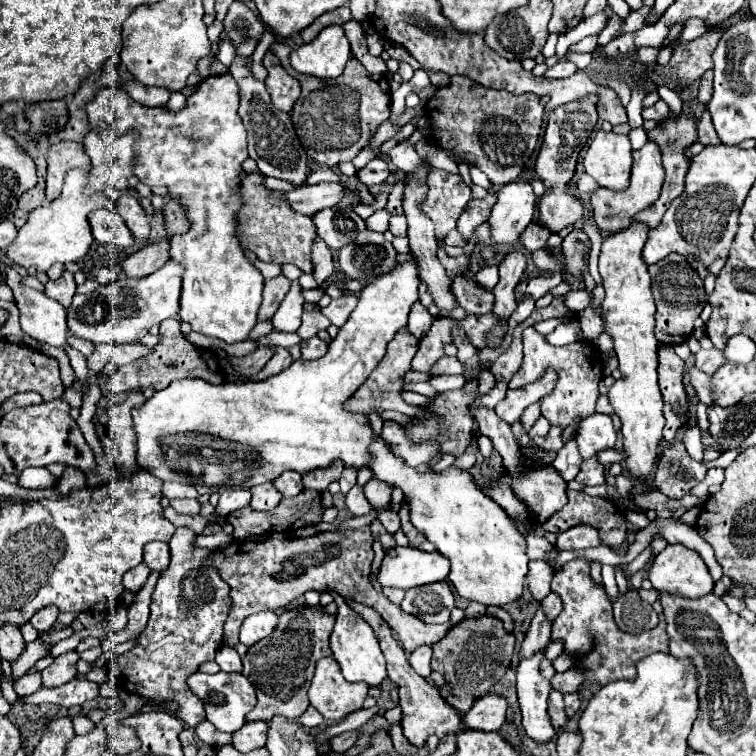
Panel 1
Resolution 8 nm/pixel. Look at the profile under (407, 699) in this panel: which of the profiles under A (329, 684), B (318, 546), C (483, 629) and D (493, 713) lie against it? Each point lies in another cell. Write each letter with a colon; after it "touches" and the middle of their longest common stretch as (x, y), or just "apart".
A: apart
B: touches (381, 618)
C: touches (448, 702)
D: touches (460, 722)

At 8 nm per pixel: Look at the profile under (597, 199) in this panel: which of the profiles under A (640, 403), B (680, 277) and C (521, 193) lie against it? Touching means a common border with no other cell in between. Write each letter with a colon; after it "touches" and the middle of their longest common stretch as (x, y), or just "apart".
A: touches (620, 230)
B: apart
C: apart

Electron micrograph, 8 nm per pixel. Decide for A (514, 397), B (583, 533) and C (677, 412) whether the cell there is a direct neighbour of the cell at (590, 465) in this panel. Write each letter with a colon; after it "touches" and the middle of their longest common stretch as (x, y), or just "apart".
A: apart
B: apart
C: apart

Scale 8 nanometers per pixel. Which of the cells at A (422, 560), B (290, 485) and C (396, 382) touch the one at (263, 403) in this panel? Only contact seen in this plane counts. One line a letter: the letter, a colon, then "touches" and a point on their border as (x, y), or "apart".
A: touches (448, 561)
B: touches (289, 471)
C: touches (367, 378)

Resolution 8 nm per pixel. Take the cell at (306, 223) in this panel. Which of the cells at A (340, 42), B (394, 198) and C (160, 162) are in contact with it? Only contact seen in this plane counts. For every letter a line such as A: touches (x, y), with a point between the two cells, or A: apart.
A: apart
B: apart
C: touches (237, 215)

